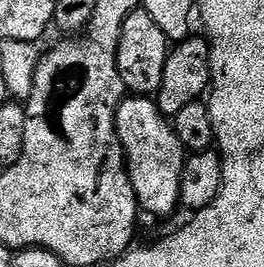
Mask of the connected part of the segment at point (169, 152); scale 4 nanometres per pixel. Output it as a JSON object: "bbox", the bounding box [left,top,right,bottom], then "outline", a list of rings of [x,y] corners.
{"bbox":[117,95,187,217],"outline":[[[129,95],[117,108],[117,134],[125,148],[125,163],[129,167],[131,187],[137,196],[137,204],[153,217],[169,217],[181,205],[181,176],[187,160],[187,150],[179,143],[179,135],[175,135],[173,123],[162,113],[156,100],[145,95]]]}

